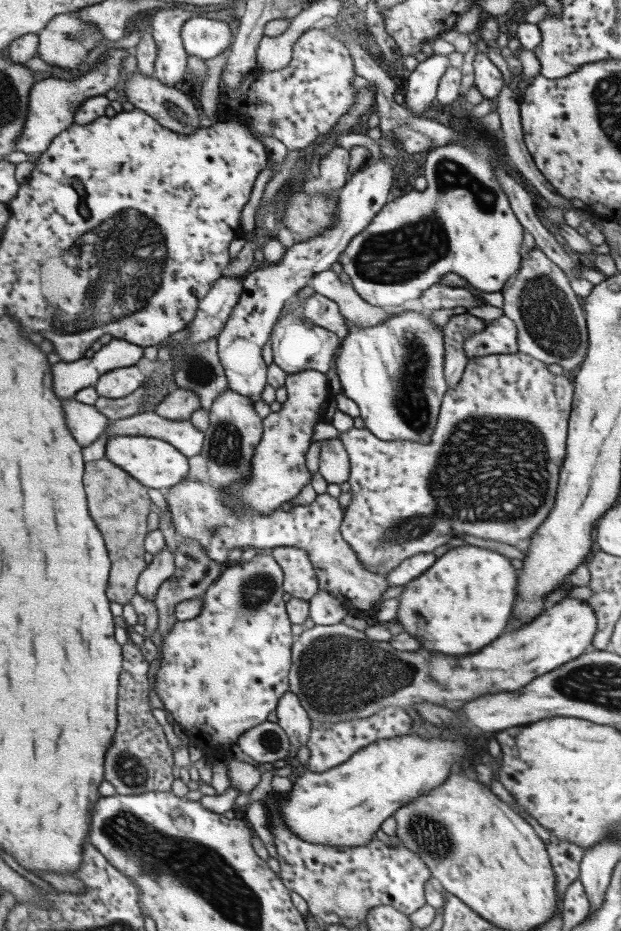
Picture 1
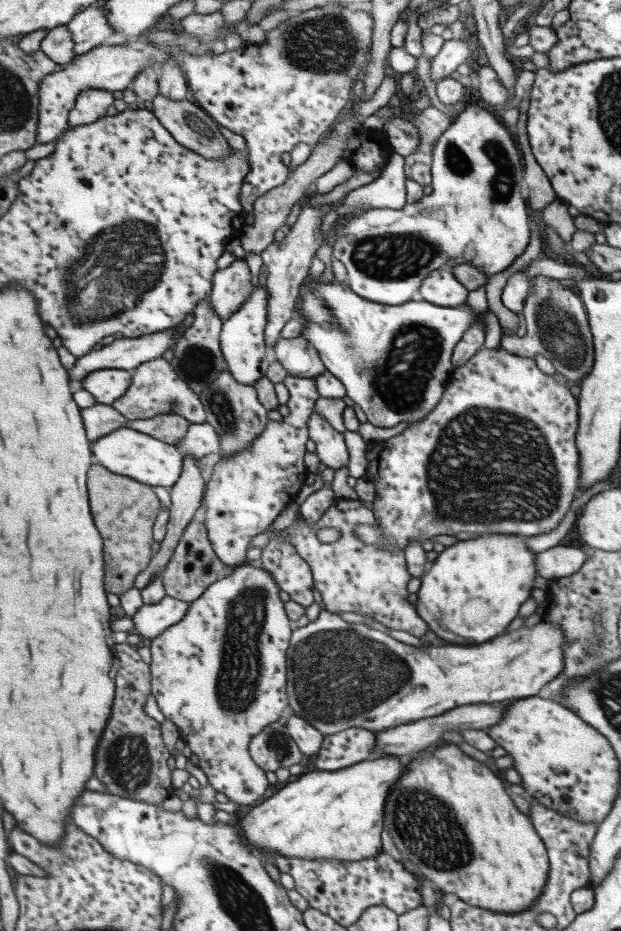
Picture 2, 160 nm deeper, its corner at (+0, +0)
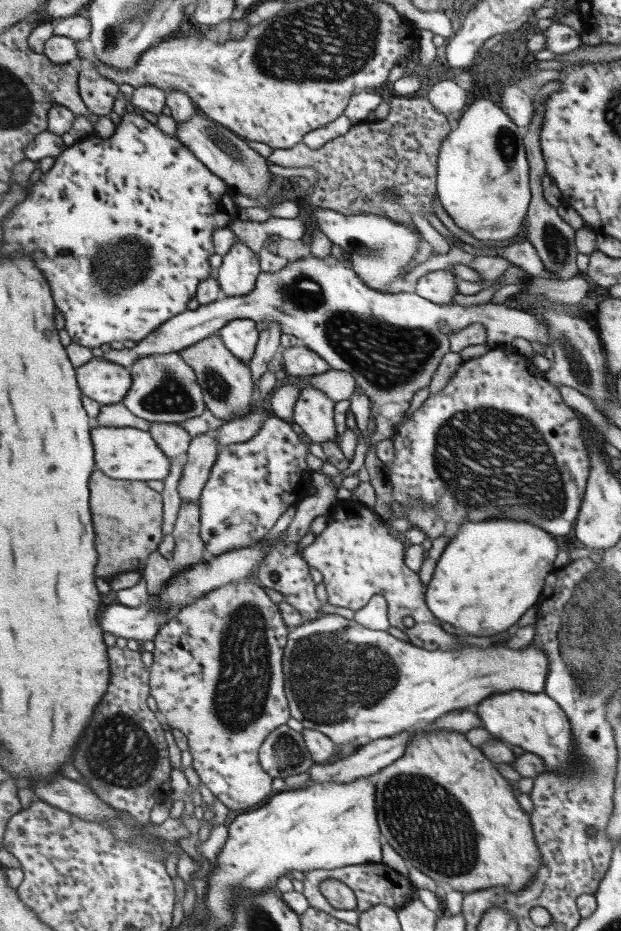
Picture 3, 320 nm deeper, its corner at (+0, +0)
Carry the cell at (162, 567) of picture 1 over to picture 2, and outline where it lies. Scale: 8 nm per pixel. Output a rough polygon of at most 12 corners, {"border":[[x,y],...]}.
{"border":[[185,455],[180,480],[171,487],[171,518],[152,563],[136,578],[143,590],[167,568],[185,528],[203,502],[205,478]]}

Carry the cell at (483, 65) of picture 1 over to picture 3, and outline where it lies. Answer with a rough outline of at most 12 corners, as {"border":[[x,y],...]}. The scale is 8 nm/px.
{"border":[[513,85],[500,104],[520,128],[532,123],[533,98]]}

